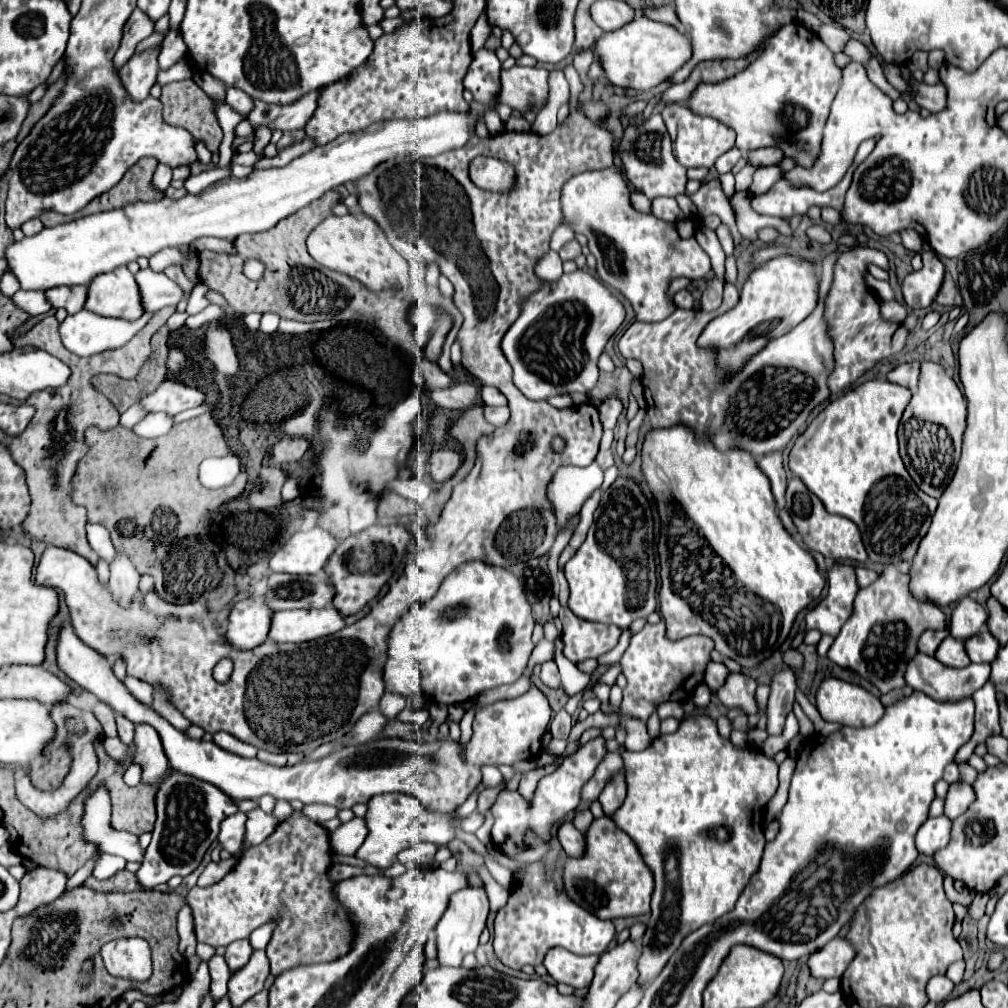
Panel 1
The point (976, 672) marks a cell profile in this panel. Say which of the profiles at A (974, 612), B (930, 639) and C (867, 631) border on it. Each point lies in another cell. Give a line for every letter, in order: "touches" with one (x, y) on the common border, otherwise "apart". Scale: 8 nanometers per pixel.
A: apart
B: touches (926, 654)
C: touches (906, 668)

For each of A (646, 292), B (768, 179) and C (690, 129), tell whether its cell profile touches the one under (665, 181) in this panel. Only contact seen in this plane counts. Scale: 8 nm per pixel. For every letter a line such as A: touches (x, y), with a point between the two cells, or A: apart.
A: touches (626, 178)
B: apart
C: touches (671, 141)

